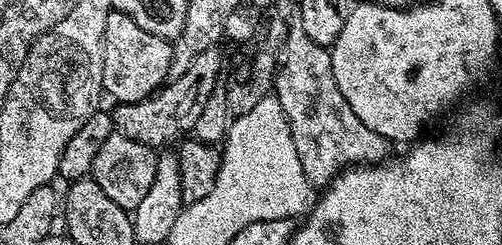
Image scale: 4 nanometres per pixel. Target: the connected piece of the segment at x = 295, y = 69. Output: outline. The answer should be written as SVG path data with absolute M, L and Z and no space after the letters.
M301 27L291 28L282 46L273 92L290 124L300 167L304 167L304 175L316 187L329 185L347 167L377 165L391 156L392 142L364 127L356 111L348 107L348 99L340 95L332 75L330 49L312 43Z

